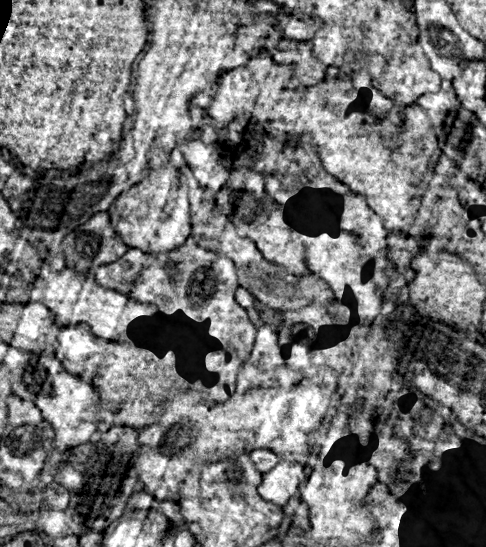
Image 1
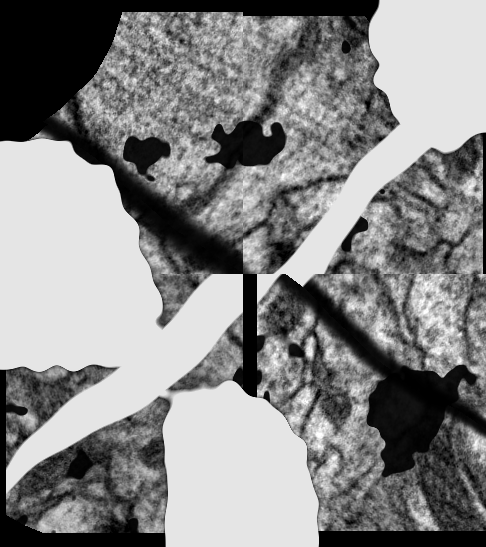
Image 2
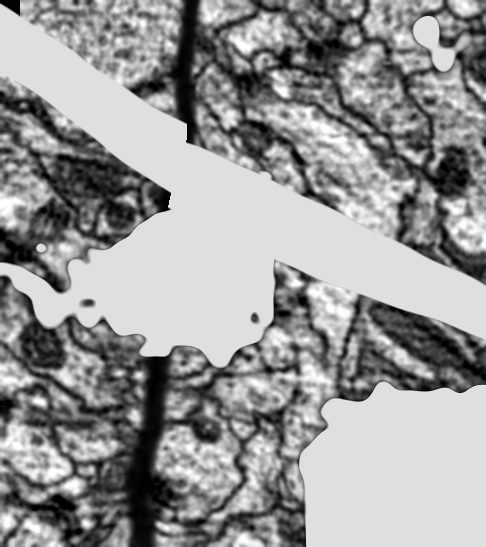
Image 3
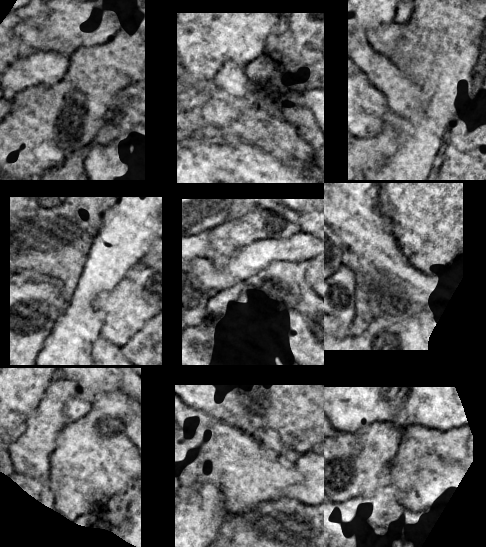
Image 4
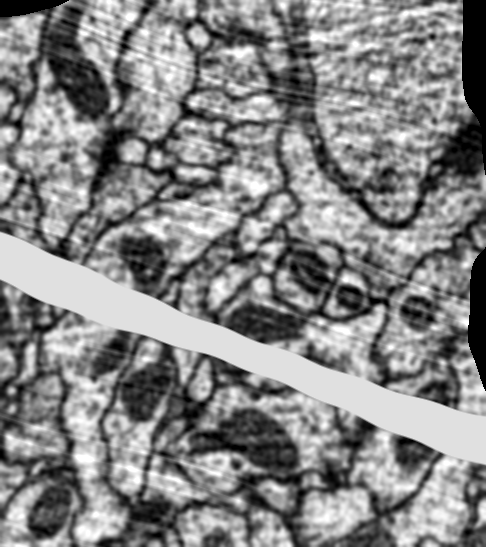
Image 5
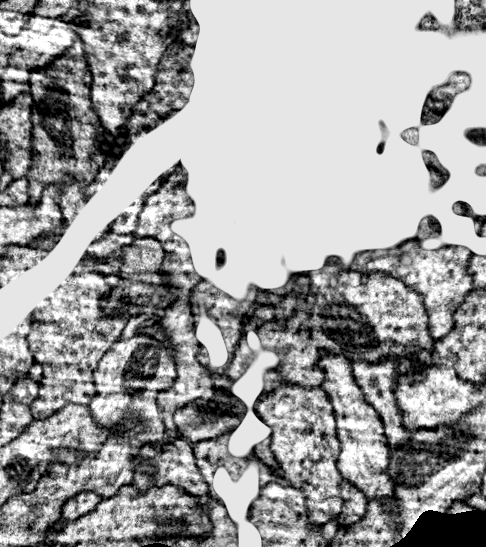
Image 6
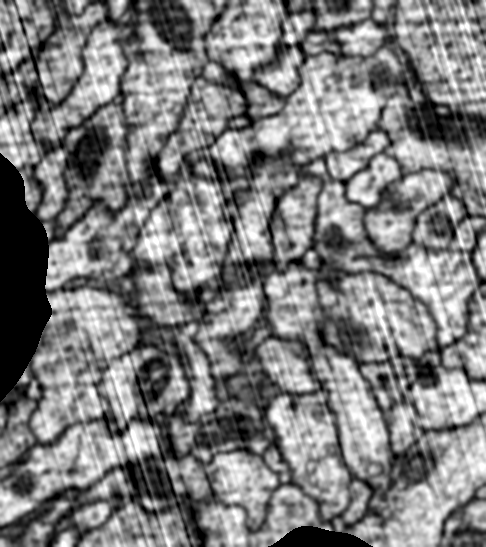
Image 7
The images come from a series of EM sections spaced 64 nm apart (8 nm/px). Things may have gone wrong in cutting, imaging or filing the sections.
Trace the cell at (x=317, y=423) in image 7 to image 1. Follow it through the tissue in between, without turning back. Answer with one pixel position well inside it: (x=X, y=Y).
(x=225, y=513)

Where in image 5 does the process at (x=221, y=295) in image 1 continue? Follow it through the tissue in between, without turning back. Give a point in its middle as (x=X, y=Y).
(x=251, y=324)

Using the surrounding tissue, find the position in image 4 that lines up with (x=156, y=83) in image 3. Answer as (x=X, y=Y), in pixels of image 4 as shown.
(x=384, y=229)

